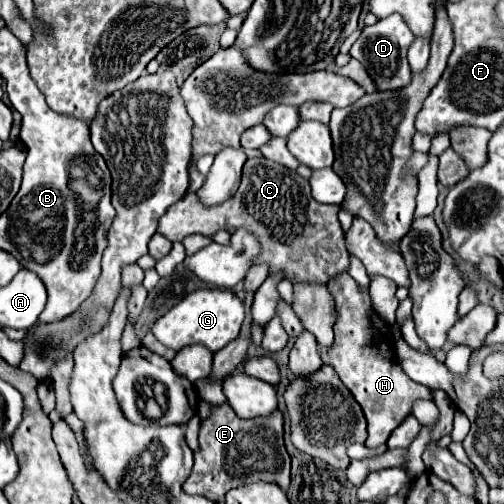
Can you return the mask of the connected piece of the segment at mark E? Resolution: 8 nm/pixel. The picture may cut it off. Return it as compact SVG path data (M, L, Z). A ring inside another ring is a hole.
M228 403L212 407L212 417L202 421L200 449L194 453L194 469L184 483L184 491L218 503L230 489L256 481L270 481L282 489L290 485L290 455L282 439L282 413L240 419Z

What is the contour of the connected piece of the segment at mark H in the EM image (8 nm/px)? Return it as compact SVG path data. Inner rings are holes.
M340 273L340 277L334 277L334 281L328 283L330 293L336 299L336 309L338 309L338 321L334 325L334 343L332 349L320 349L322 361L324 363L334 363L334 369L338 373L338 377L342 379L342 383L352 389L352 395L356 397L356 401L360 403L366 421L368 421L368 439L366 439L366 447L380 447L386 443L388 435L400 425L400 421L412 413L412 403L416 399L432 399L432 393L428 387L412 381L400 367L400 363L396 359L390 359L390 345L394 345L394 337L388 335L392 333L392 325L388 325L372 307L372 299L368 295L366 289L362 289L348 273Z

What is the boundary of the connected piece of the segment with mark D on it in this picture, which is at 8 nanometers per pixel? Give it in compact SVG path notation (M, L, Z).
M390 15L386 19L380 19L376 25L364 27L358 41L352 45L350 55L366 67L366 71L374 79L378 91L400 89L410 83L410 65L406 59L406 51L412 41L414 41L414 35L408 29L408 25L404 23L404 19L400 19L400 15Z

